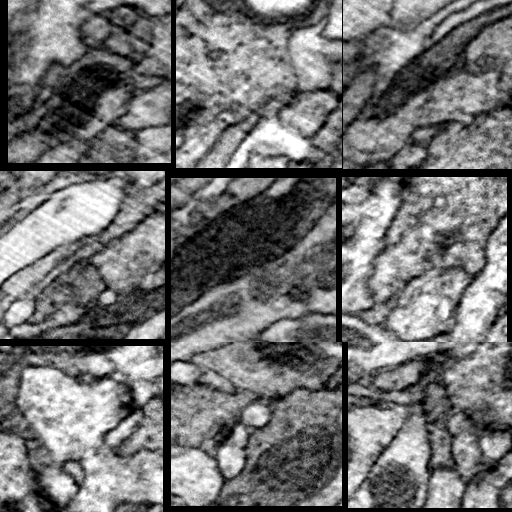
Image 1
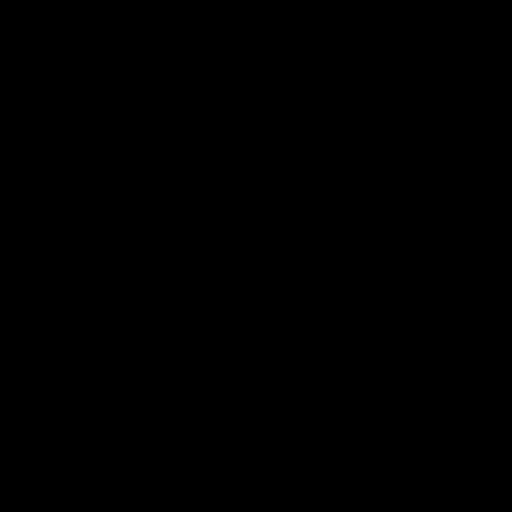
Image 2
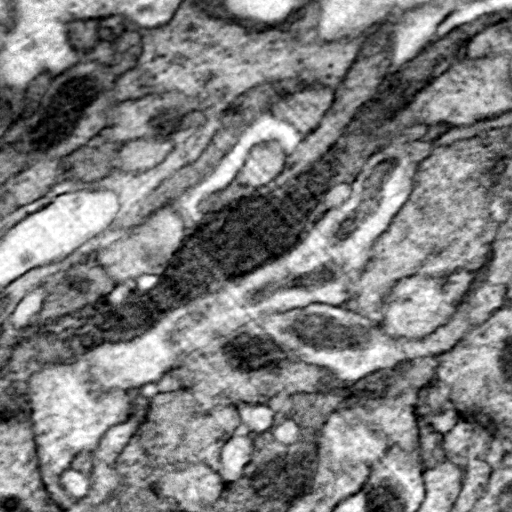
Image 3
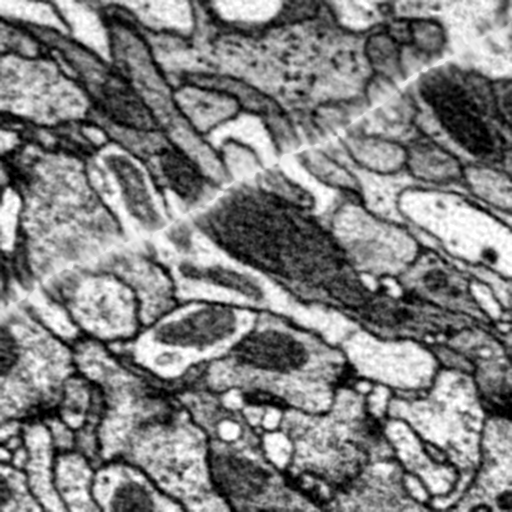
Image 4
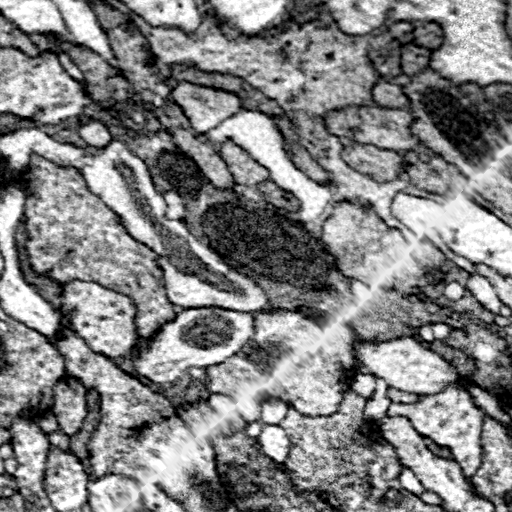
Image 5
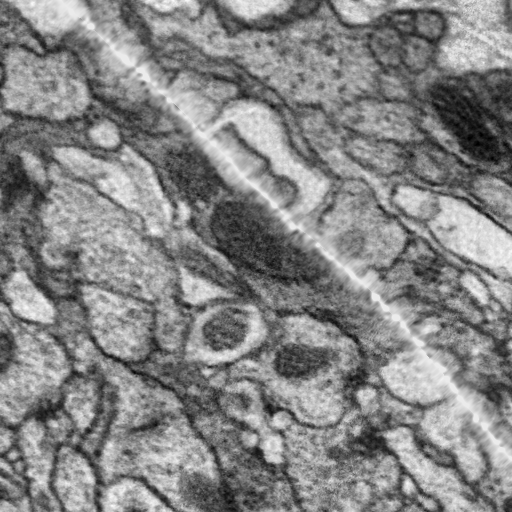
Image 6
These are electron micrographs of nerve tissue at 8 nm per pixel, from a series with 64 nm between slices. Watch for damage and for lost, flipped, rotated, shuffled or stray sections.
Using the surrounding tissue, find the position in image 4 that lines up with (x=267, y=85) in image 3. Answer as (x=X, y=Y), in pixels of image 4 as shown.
(x=240, y=87)

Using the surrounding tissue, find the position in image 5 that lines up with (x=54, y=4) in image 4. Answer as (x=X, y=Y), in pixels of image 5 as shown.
(x=54, y=6)

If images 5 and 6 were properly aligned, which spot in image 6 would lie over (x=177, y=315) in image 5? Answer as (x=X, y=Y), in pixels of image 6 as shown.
(x=186, y=316)

